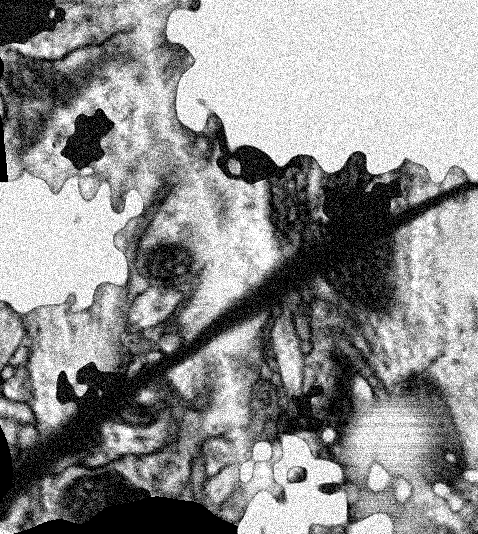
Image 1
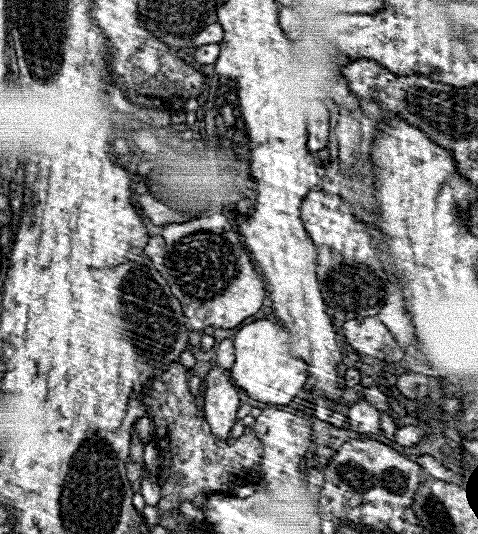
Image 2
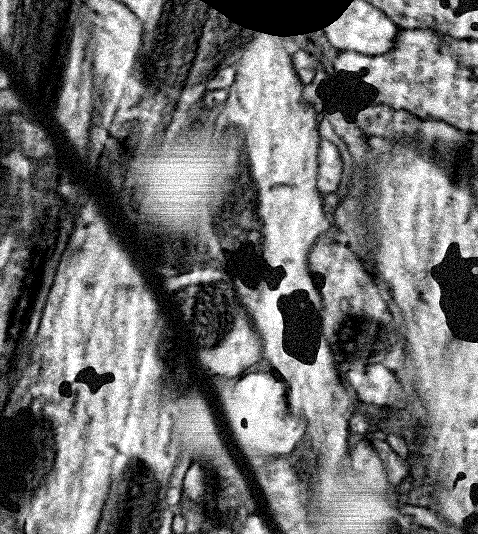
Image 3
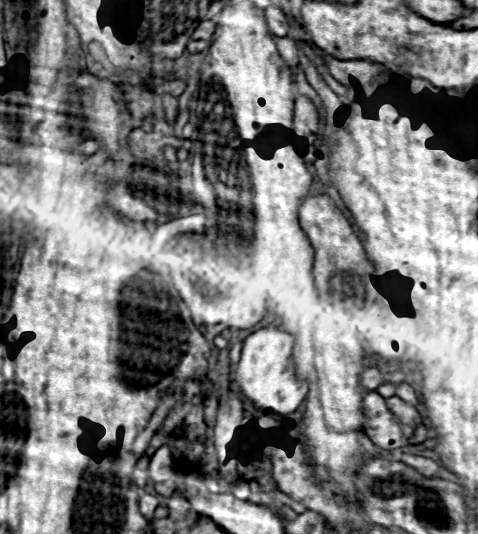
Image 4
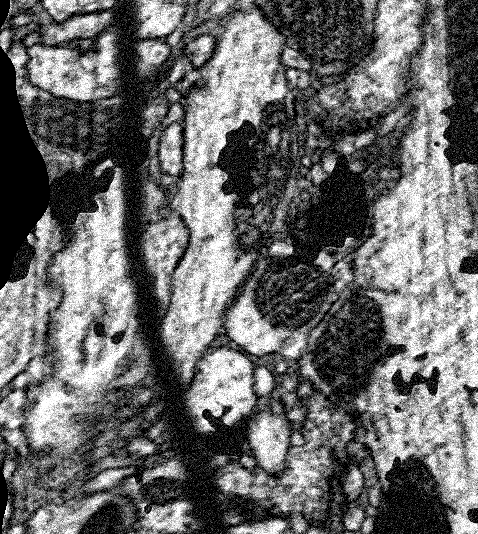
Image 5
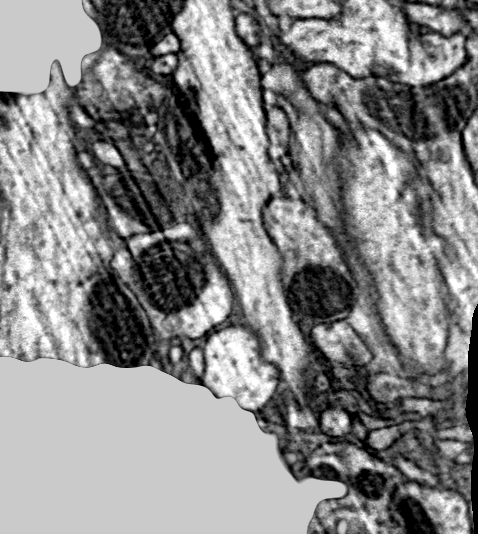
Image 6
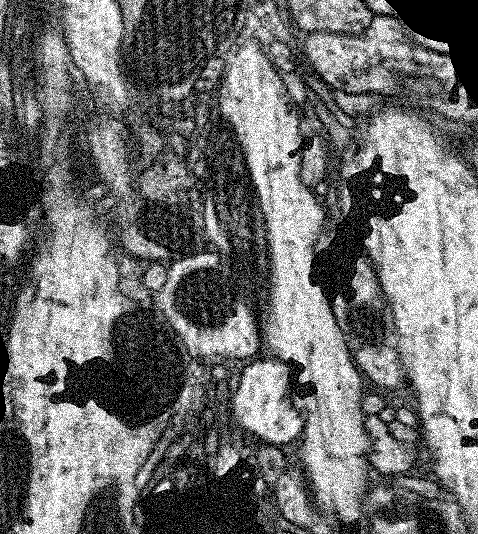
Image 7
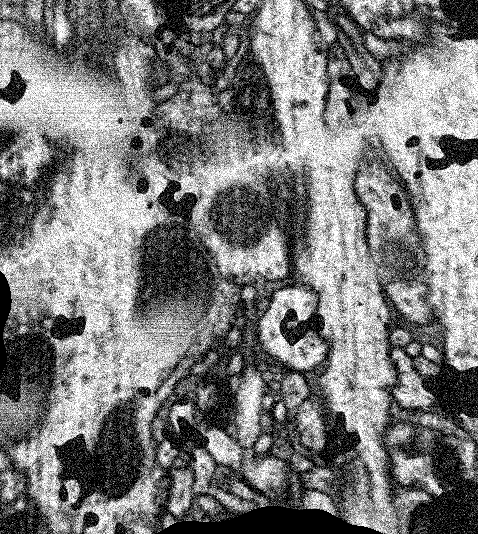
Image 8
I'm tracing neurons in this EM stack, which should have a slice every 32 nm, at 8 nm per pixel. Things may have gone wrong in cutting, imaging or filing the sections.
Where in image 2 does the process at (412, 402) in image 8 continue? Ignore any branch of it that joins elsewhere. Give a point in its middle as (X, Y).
(365, 419)

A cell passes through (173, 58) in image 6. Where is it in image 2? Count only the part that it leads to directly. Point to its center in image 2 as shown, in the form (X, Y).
(207, 54)

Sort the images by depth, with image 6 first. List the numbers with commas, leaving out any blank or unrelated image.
6, 2, 5, 3, 1, 4, 7, 8

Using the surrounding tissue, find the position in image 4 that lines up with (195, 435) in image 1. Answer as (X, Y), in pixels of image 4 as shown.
(329, 505)

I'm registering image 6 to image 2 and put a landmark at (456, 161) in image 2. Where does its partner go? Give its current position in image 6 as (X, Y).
(418, 162)

